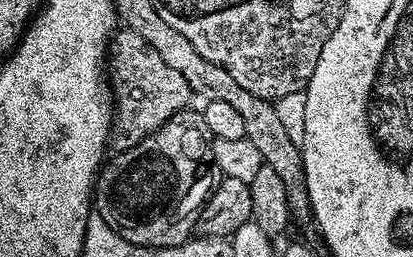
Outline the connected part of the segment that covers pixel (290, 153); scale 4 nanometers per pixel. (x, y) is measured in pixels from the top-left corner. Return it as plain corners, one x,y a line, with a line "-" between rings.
150,17
144,40
151,47
156,47
156,51
160,51
164,63
170,64
176,71
180,71
180,75
184,75
191,94
198,96
199,93
202,99
206,101
228,103
235,111
240,111
240,115
244,117
247,139
256,143
256,148
259,149
263,162
270,165
272,171
276,172
276,175
283,180
291,218
297,224
298,222
309,224
312,214
306,181
303,179
302,150
295,142
290,140
290,136
284,131
284,127
280,124
280,119
276,115
274,102
266,101
262,97
244,91
244,87
240,87
240,83
236,83
236,79
232,79
232,75
228,75
228,71
224,71
224,67
204,59
204,55
200,55
200,51
196,51
196,47
192,47
192,43
188,43
188,39
184,39
184,35
180,35
180,31
168,27
168,23
164,23
164,19
152,19

